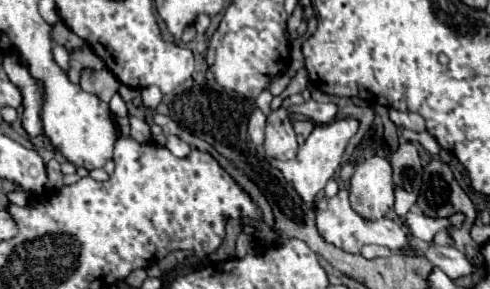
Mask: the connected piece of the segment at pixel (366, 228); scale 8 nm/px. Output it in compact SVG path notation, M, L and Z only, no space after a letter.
M340 188L340 192L334 196L334 198L322 198L322 200L316 200L314 202L314 212L316 212L316 226L318 226L318 232L320 236L328 242L328 244L334 244L338 248L342 248L344 252L350 252L350 254L358 254L362 246L366 244L380 244L380 246L386 246L390 248L392 252L404 252L410 248L410 240L406 236L406 232L390 218L382 218L382 220L362 220L352 208L350 208L350 202L348 202L348 190L346 188Z

